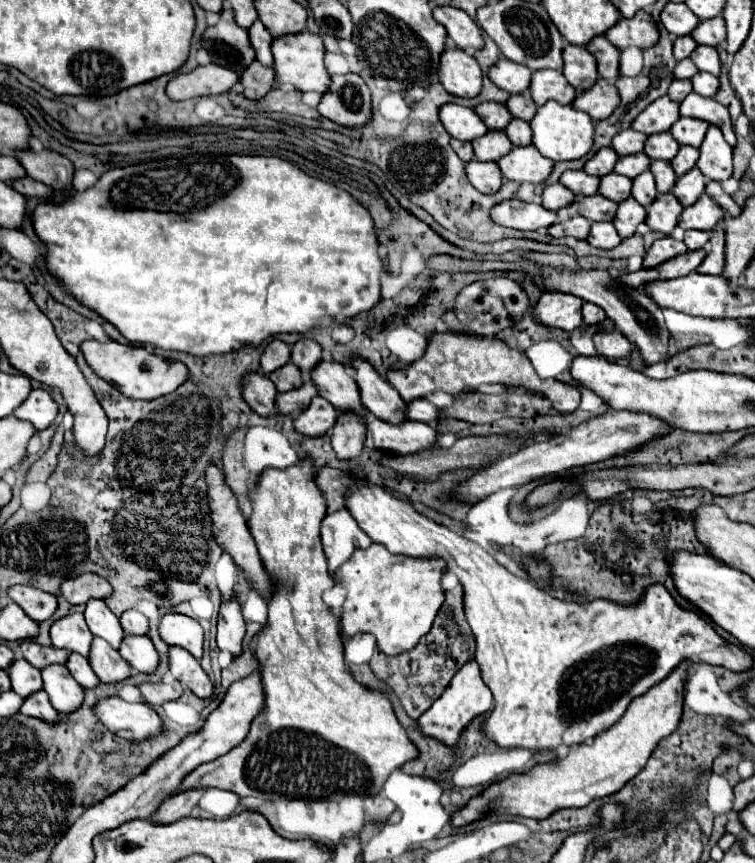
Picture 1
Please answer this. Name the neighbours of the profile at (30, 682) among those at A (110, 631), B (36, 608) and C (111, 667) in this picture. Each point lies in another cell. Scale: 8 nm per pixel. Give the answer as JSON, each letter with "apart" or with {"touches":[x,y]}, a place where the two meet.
{"A":"apart","B":"apart","C":"apart"}

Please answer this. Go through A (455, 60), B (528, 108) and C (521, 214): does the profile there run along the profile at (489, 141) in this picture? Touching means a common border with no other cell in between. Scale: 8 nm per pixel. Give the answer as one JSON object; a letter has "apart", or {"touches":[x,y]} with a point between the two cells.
{"A":"apart","B":"apart","C":"apart"}

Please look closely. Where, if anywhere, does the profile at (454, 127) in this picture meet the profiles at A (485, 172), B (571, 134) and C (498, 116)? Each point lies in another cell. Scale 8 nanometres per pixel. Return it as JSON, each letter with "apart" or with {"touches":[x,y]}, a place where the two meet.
{"A":"apart","B":"apart","C":{"touches":[481,119]}}

